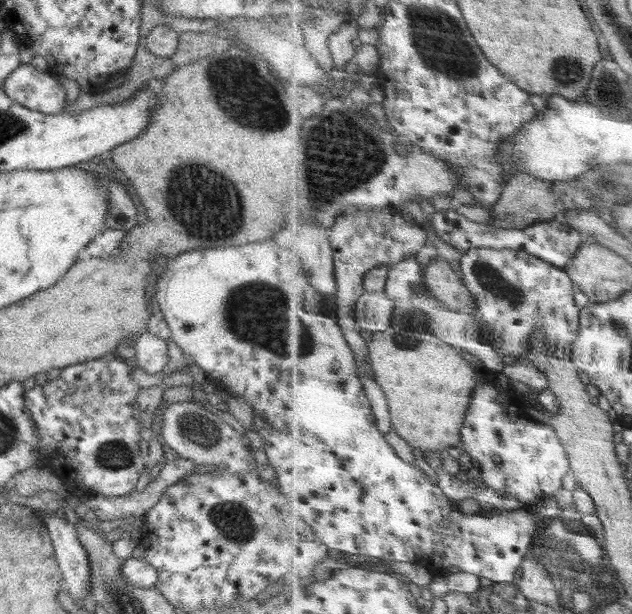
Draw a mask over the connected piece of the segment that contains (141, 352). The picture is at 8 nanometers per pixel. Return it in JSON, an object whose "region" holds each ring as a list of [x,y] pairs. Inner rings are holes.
{"region":[[[148,330],[141,332],[133,341],[135,360],[138,366],[149,375],[165,371],[168,363],[168,346],[166,340],[159,338]]]}

